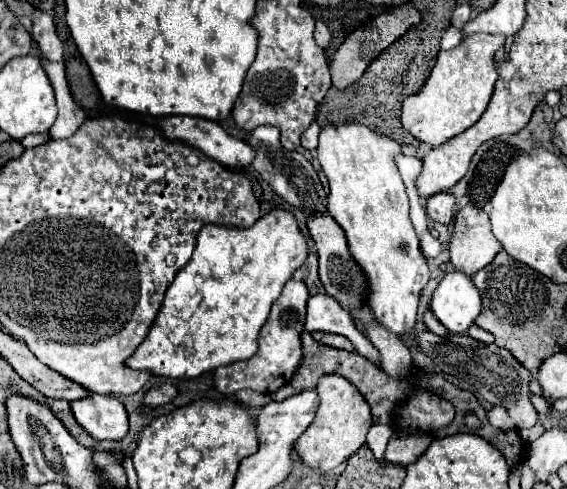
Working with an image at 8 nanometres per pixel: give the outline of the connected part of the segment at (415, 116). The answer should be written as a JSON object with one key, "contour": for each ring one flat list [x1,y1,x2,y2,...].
{"contour":[[469,34,459,46,451,50,439,50,435,68,427,78,419,94,405,98,401,122,415,138,429,146,439,146,449,138,465,132,485,112,491,94,495,92,497,68,495,52,505,44,505,38,491,34]]}

